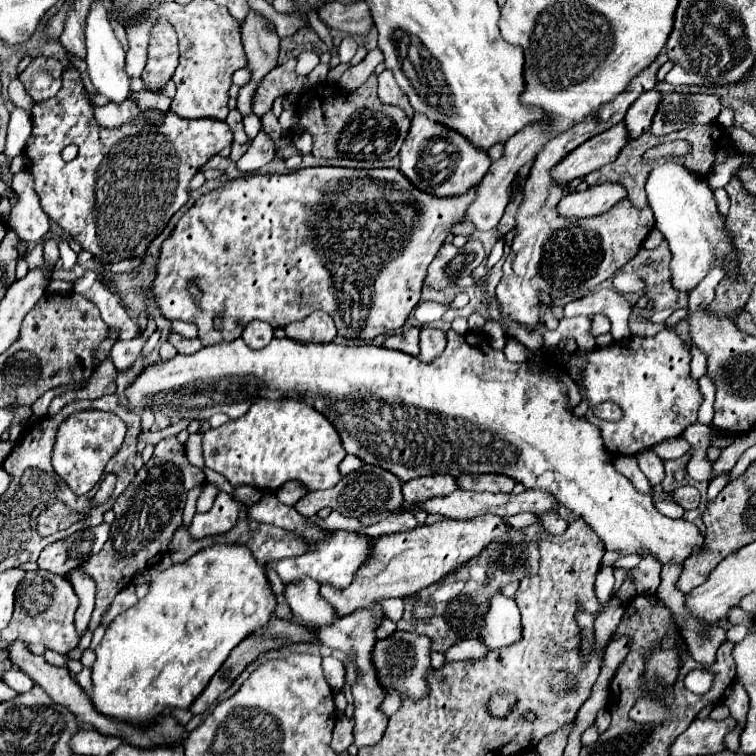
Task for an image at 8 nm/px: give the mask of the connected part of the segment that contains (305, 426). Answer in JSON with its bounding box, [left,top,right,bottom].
[202,399,346,491]

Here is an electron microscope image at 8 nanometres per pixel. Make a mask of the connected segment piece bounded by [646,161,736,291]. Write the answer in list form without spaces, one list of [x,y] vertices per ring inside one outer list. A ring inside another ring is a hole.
[[[668,161],[668,163],[656,165],[650,171],[648,181],[646,181],[646,193],[648,193],[648,207],[654,213],[654,227],[666,237],[666,241],[670,243],[672,255],[674,255],[672,263],[670,263],[672,287],[676,287],[678,291],[692,291],[708,275],[708,269],[710,269],[716,255],[724,257],[724,271],[732,271],[736,267],[736,263],[732,261],[732,257],[736,257],[736,249],[734,249],[732,239],[724,227],[724,219],[720,217],[720,213],[716,209],[716,201],[714,201],[712,189],[708,187],[706,177],[694,175],[684,165]]]

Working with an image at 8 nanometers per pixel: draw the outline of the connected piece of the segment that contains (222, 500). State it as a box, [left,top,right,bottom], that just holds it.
[190,493,244,539]

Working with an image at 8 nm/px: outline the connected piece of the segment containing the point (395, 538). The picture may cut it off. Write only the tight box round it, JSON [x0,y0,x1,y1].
[320,515,508,617]

